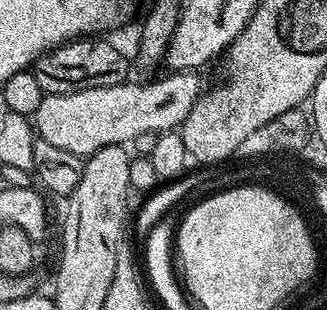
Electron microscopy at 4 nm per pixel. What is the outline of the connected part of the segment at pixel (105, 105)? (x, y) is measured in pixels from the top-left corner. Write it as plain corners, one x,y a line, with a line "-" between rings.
172,72
167,76
169,78
160,78
157,82
146,83
145,86
139,86
135,80
129,80
106,88
86,88
69,94
45,94
34,116
35,133
42,140
46,140
46,144
54,144
65,152
87,156
107,146
131,144
136,136
143,133
159,135
161,132
175,131
184,123
186,116
190,116
190,108
194,108
200,98
201,75
196,72

